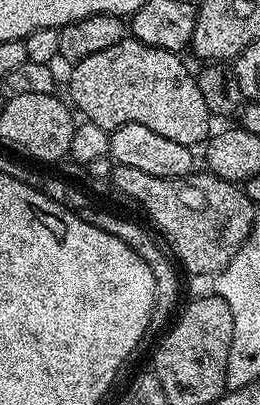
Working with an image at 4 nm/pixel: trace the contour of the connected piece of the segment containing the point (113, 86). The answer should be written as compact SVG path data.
M124 38L116 46L100 50L100 54L88 54L88 58L71 67L74 69L70 72L69 99L87 121L102 129L139 124L164 138L172 138L172 142L201 145L211 135L212 113L204 102L204 94L200 94L195 73L182 65L182 58L179 53Z

